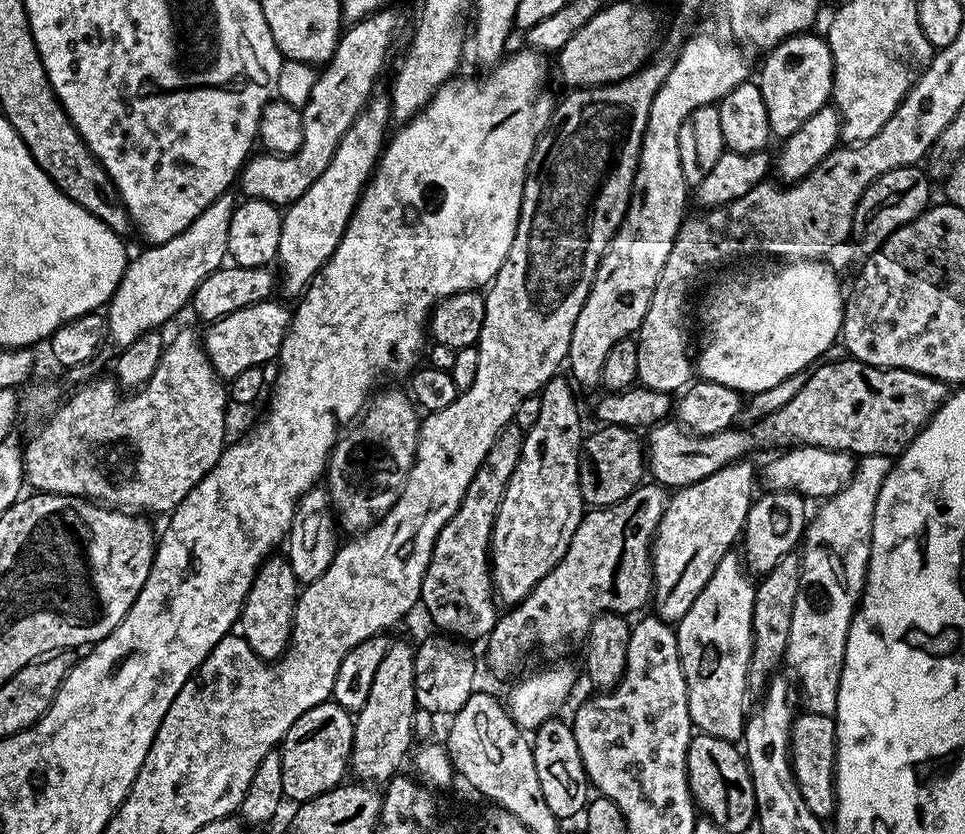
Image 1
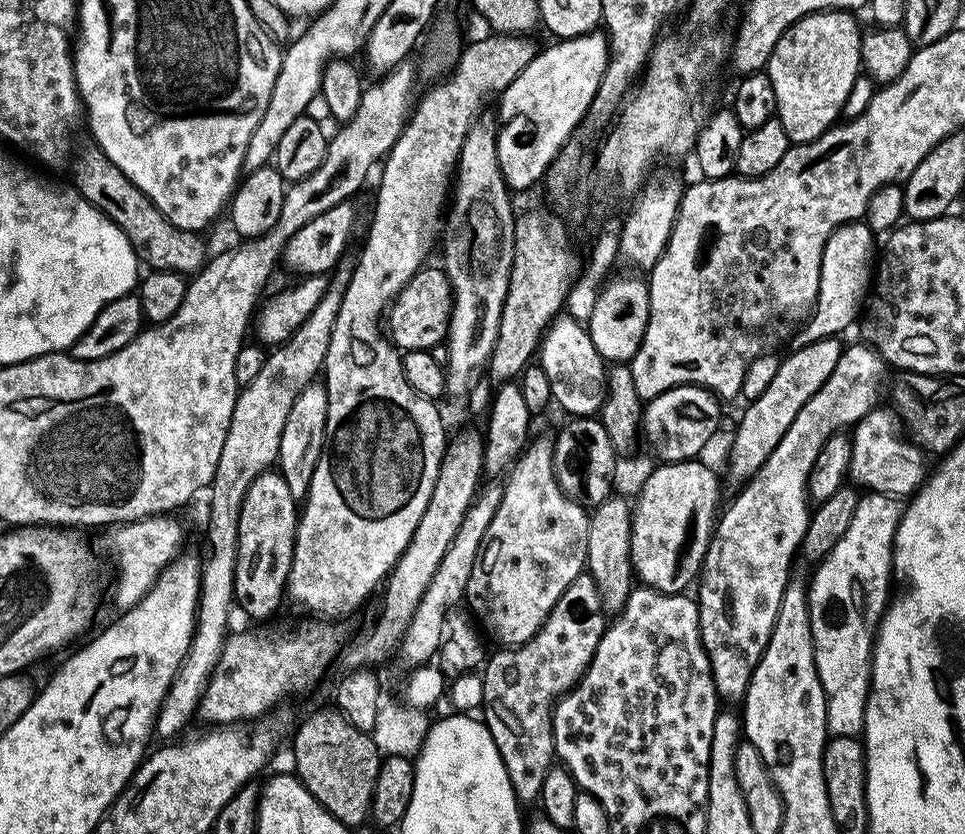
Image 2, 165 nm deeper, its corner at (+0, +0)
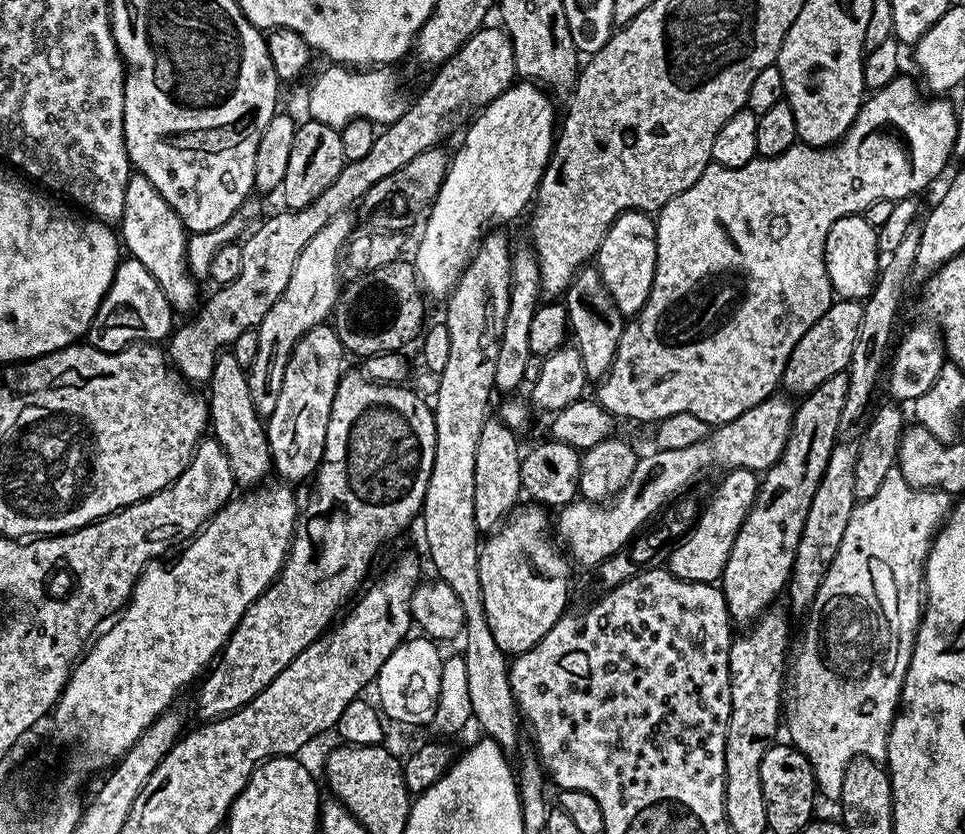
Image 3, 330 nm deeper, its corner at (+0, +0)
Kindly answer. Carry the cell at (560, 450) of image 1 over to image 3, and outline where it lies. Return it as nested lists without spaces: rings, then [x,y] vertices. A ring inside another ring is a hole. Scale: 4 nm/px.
[[[535,502],[521,503],[512,509],[507,519],[499,525],[498,531],[483,541],[480,550],[478,578],[486,610],[486,622],[490,626],[490,634],[494,634],[494,642],[498,642],[505,654],[519,654],[533,648],[560,621],[567,609],[564,607],[568,604],[570,560],[550,535],[550,516],[547,514],[549,515]]]

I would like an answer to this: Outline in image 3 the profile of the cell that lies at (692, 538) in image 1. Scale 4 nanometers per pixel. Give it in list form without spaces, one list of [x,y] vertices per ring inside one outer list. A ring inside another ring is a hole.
[[[837,299],[832,303],[826,314],[822,314],[822,318],[818,318],[818,322],[814,322],[814,326],[810,326],[802,338],[798,338],[798,346],[794,346],[784,367],[783,387],[807,394],[826,382],[826,378],[841,375],[847,369],[850,354],[854,354],[854,342],[858,338],[858,322],[862,322],[863,309],[863,303],[858,300]]]

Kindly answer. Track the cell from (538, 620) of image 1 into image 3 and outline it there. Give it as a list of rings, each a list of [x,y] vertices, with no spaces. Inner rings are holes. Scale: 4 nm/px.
[[[734,468],[716,488],[712,501],[704,508],[704,513],[696,520],[696,525],[666,556],[667,571],[680,580],[689,580],[695,584],[716,584],[724,574],[724,567],[730,558],[730,550],[734,550],[734,538],[738,538],[738,530],[742,530],[742,522],[748,517],[748,512],[760,491],[761,477],[748,468]]]

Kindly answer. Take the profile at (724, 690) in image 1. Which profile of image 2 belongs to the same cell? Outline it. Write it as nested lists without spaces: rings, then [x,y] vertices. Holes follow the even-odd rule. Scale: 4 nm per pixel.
[[[855,343],[849,348],[847,345],[841,351],[838,366],[834,366],[834,374],[830,374],[830,378],[826,378],[826,382],[818,390],[818,394],[814,394],[814,398],[810,398],[810,402],[806,402],[806,406],[798,410],[794,422],[790,422],[790,430],[786,430],[786,434],[782,434],[782,442],[774,446],[774,454],[766,458],[764,465],[741,487],[745,488],[733,498],[732,505],[728,509],[727,507],[723,509],[722,515],[716,521],[712,541],[706,550],[704,566],[698,577],[698,588],[700,584],[698,603],[700,637],[710,658],[716,687],[715,695],[721,701],[743,701],[752,670],[758,666],[766,650],[766,642],[774,630],[774,618],[778,618],[778,606],[782,602],[782,594],[793,571],[792,559],[798,556],[800,543],[803,542],[808,529],[810,515],[808,479],[814,466],[814,458],[818,458],[818,450],[822,450],[822,446],[834,432],[855,425],[857,420],[861,420],[866,413],[881,403],[880,387],[884,384],[884,371],[886,371],[884,359],[867,344]]]

